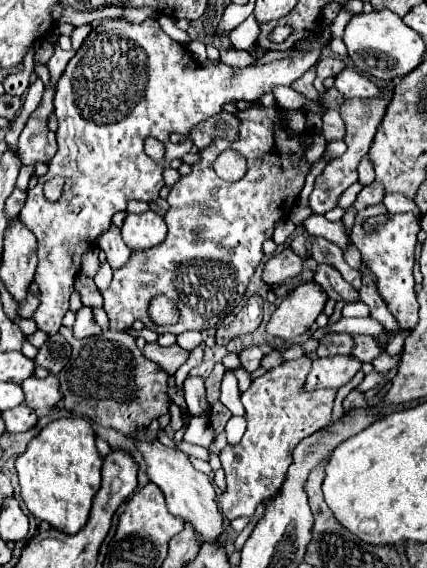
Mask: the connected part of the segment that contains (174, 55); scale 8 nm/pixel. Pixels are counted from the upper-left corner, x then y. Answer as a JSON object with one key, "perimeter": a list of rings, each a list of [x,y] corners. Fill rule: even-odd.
{"perimeter":[[[125,17],[109,19],[91,29],[75,57],[67,63],[61,79],[57,81],[55,91],[55,115],[59,119],[57,129],[57,153],[51,161],[47,161],[47,173],[37,181],[35,187],[29,189],[25,207],[19,213],[19,219],[33,231],[37,237],[37,255],[39,265],[35,271],[35,283],[39,285],[39,307],[33,313],[33,319],[37,323],[37,329],[53,337],[61,329],[61,319],[69,309],[69,297],[73,293],[73,279],[79,273],[81,255],[89,249],[93,249],[97,237],[107,231],[111,225],[111,217],[117,211],[125,211],[127,203],[131,199],[137,201],[153,201],[159,197],[159,189],[165,185],[161,171],[169,167],[169,161],[183,157],[193,147],[191,139],[171,143],[169,135],[179,133],[189,137],[191,127],[199,125],[201,121],[213,117],[223,109],[229,101],[255,101],[263,93],[269,93],[275,85],[291,85],[297,81],[309,67],[313,67],[323,47],[309,49],[309,51],[295,51],[287,59],[277,59],[273,63],[267,63],[263,67],[229,67],[219,63],[217,67],[205,67],[199,65],[191,53],[171,39],[157,21],[145,19],[141,23],[131,23]],[[147,137],[155,137],[165,145],[165,157],[163,161],[153,161],[143,151],[143,141]],[[61,175],[65,177],[63,197],[57,203],[49,203],[43,197],[43,183],[49,177]]]}

